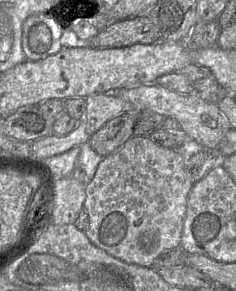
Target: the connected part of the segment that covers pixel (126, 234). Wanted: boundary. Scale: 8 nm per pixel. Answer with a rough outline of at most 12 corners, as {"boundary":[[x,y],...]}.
{"boundary":[[133,135],[83,209],[93,245],[152,267],[180,247],[194,181],[176,149]]}

